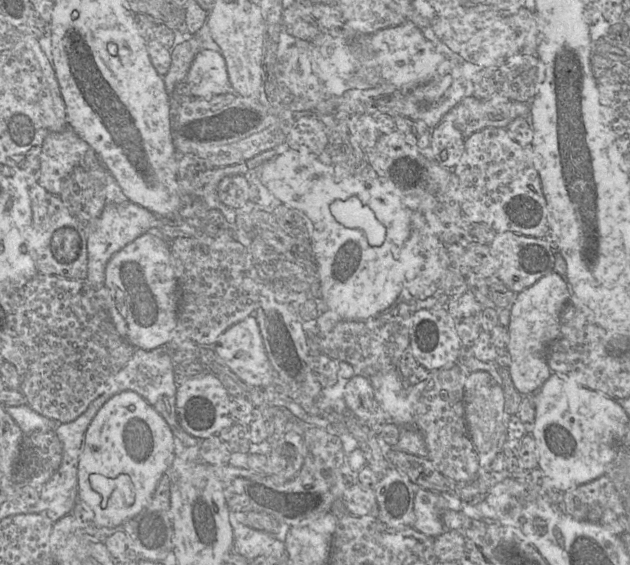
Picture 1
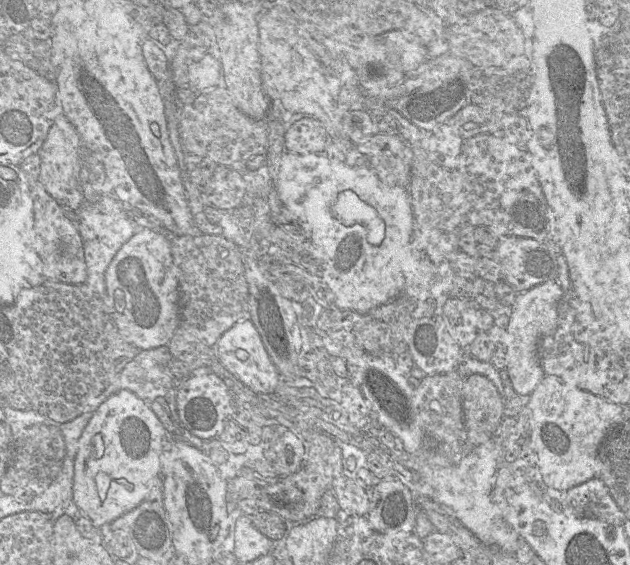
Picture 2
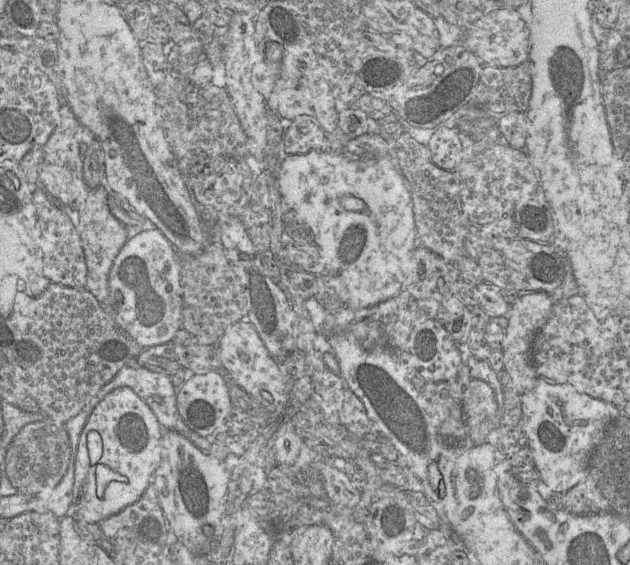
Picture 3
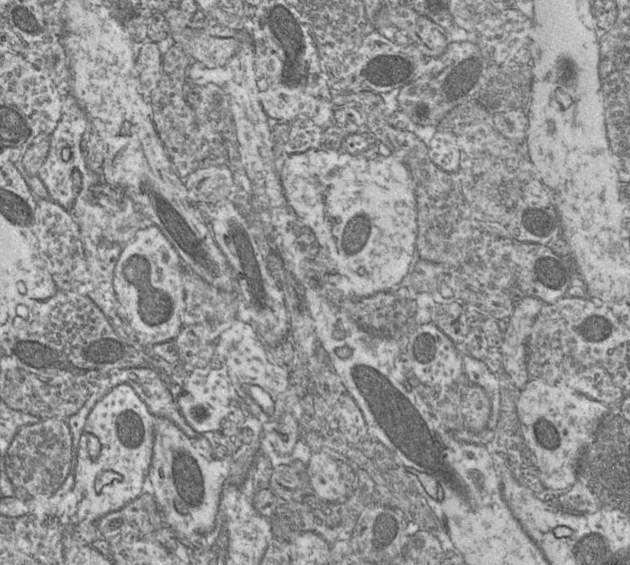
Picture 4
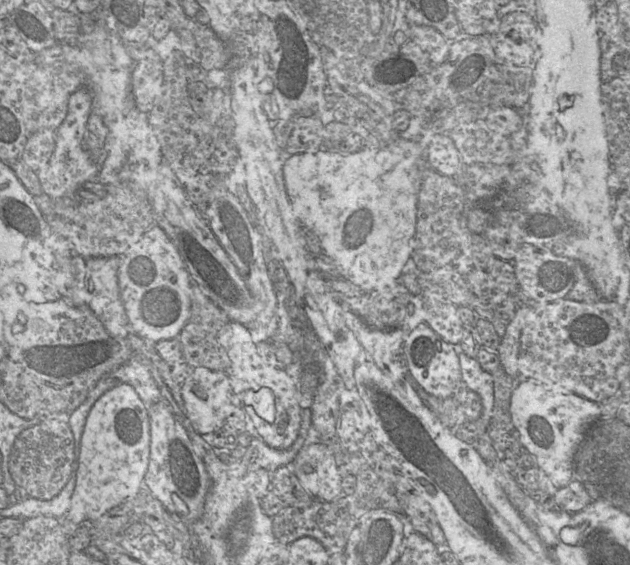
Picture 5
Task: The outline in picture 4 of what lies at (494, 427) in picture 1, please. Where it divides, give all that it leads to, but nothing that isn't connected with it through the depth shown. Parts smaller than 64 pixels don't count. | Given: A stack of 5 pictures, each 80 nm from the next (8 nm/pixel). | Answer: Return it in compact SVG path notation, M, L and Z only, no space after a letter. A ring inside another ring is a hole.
M470 384L462 396L462 415L465 426L473 431L482 431L491 414L491 403L484 389L478 385Z

